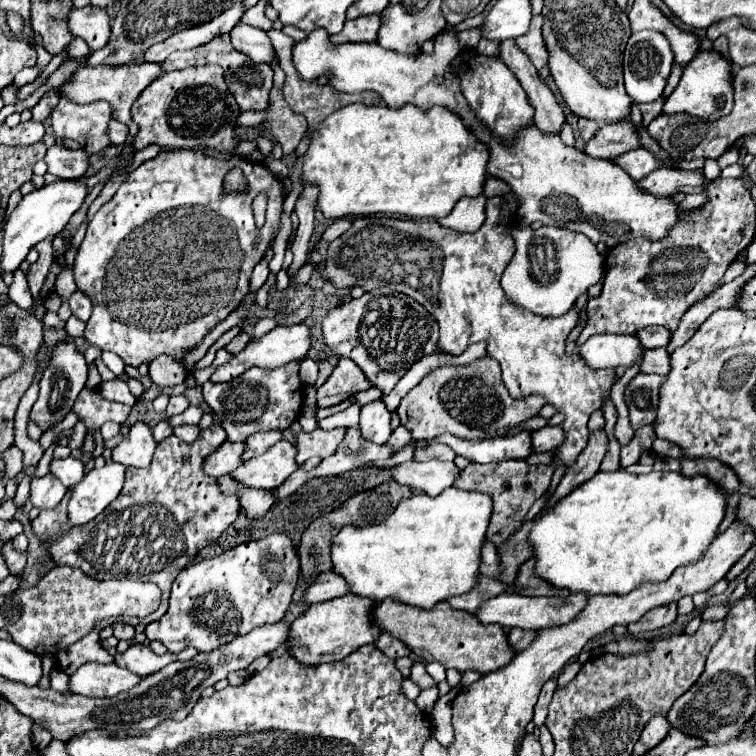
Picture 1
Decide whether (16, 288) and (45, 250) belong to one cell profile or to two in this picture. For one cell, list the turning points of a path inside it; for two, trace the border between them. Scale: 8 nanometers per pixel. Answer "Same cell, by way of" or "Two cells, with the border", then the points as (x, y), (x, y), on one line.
Two cells, with the border (26, 274), (27, 283), (33, 298), (33, 306), (28, 311)

